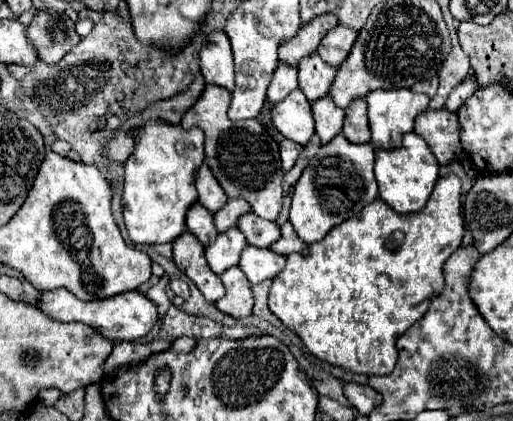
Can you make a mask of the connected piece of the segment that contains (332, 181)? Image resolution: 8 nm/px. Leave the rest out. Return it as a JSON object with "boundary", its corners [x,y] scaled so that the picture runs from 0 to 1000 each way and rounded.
{"boundary":[[[667,318],[651,323],[643,342],[632,342],[620,371],[604,380],[596,409],[589,409],[565,489],[565,527],[581,561],[596,575],[628,570],[643,542],[694,513],[713,485],[737,470],[737,442],[729,423],[729,352],[725,342],[686,342]]]}

